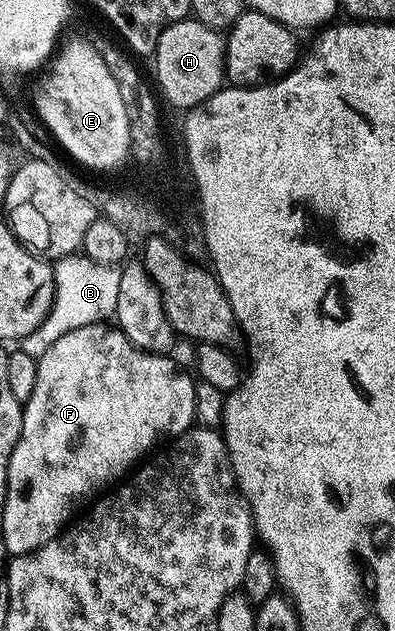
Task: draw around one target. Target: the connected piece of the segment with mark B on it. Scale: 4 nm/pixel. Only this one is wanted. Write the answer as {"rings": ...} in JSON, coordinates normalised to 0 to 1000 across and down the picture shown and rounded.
{"rings":[[[190,401],[162,404],[134,418],[137,475],[127,494],[101,509],[81,528],[71,528],[51,540],[51,555],[89,566],[104,566],[162,528],[182,528],[182,521],[203,521],[213,515],[233,515],[276,507],[294,490],[294,471],[304,471],[306,428],[296,422],[253,418],[225,410],[220,404]]]}

